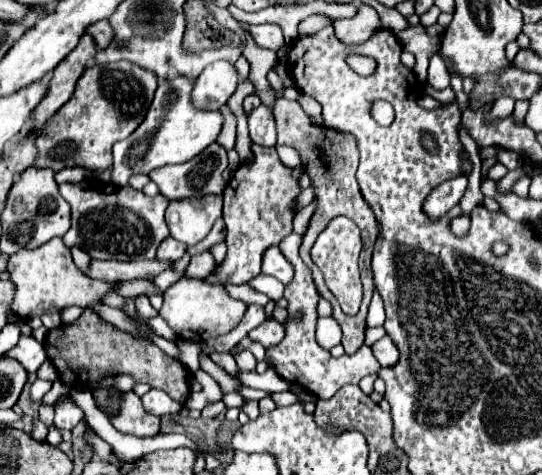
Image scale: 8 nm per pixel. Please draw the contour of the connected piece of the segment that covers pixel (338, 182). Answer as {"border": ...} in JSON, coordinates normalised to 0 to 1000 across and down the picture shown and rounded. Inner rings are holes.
{"border":[[[524,204],[509,211],[509,225],[506,225],[506,246],[509,246],[509,267],[513,267],[513,301],[509,305],[531,305],[531,309],[542,309],[550,322],[554,322],[554,335],[557,335],[557,356],[561,364],[572,368],[572,381],[576,381],[576,394],[579,394],[579,419],[583,419],[583,444],[572,461],[572,474],[568,474],[568,486],[561,491],[561,507],[557,507],[557,520],[554,520],[554,541],[561,545],[561,554],[572,562],[576,571],[576,583],[587,600],[587,608],[594,613],[594,625],[605,629],[613,638],[613,667],[624,676],[624,684],[631,688],[631,726],[638,735],[642,747],[657,743],[668,722],[672,722],[672,697],[675,697],[675,659],[679,659],[679,642],[683,642],[686,629],[686,617],[690,617],[690,596],[686,596],[686,566],[683,566],[683,541],[686,541],[686,524],[690,524],[690,507],[697,499],[697,474],[694,474],[694,461],[686,453],[686,440],[679,436],[679,427],[672,427],[668,411],[664,411],[664,398],[661,398],[661,385],[657,385],[657,352],[661,352],[661,305],[657,305],[657,288],[646,284],[646,280],[631,280],[624,272],[609,272],[609,267],[598,267],[598,263],[583,263],[572,255],[572,246],[557,234],[554,217],[550,213],[537,213]],[[624,453],[638,453],[642,461],[649,461],[664,486],[668,486],[668,558],[675,554],[675,562],[668,562],[668,600],[672,600],[672,615],[668,627],[668,642],[664,642],[664,655],[661,663],[653,667],[642,667],[638,659],[631,659],[620,625],[613,625],[613,617],[601,608],[598,600],[598,587],[594,587],[594,575],[590,566],[576,554],[572,545],[572,520],[579,516],[587,491],[605,474],[605,465],[613,457],[624,457]]]}

